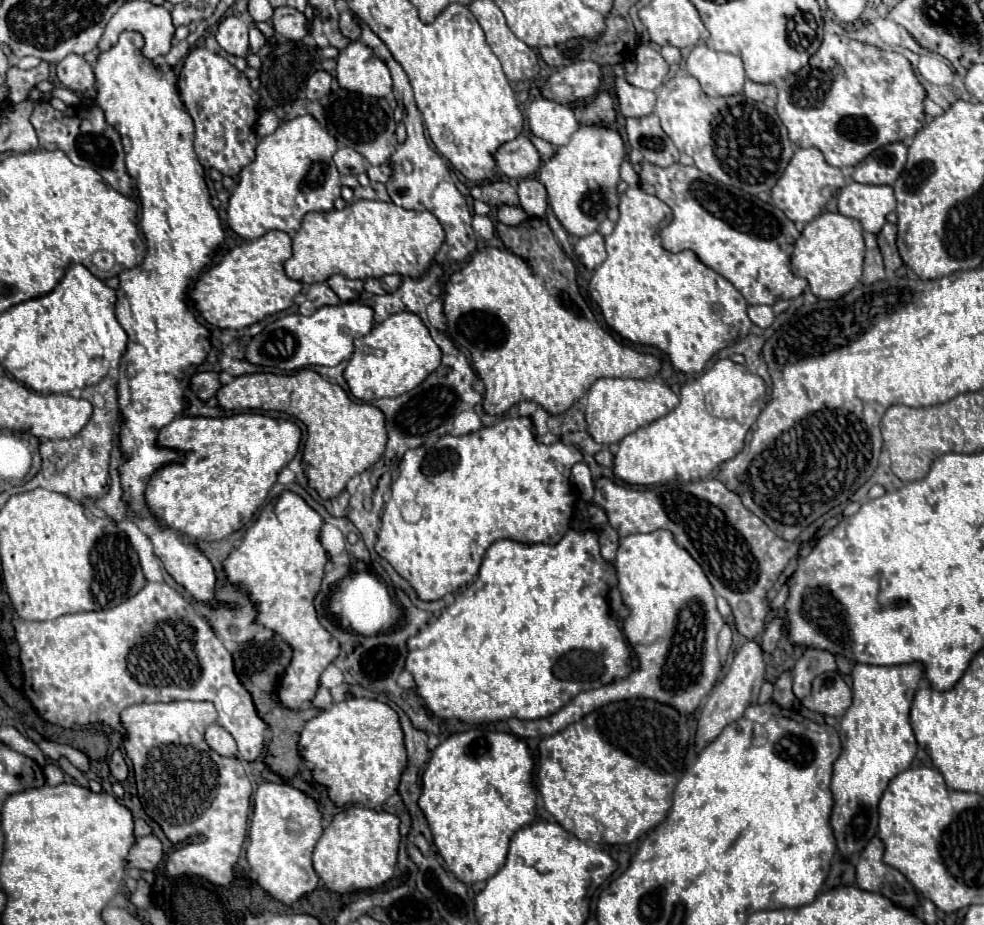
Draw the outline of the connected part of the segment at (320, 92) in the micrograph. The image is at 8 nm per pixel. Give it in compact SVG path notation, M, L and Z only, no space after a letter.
M317 70L307 80L307 98L309 100L321 100L331 92L331 76L325 70Z

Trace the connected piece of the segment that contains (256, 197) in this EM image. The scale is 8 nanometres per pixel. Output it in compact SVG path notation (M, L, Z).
M309 114L281 122L281 126L261 138L255 150L255 160L247 164L231 194L227 208L227 224L241 238L255 240L269 230L281 230L293 236L307 212L333 210L333 202L341 194L333 152L335 138Z

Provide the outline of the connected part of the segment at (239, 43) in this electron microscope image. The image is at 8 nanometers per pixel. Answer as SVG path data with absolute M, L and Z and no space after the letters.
M227 16L217 26L215 38L219 46L233 54L233 56L247 56L249 54L249 36L247 36L247 24L237 16Z

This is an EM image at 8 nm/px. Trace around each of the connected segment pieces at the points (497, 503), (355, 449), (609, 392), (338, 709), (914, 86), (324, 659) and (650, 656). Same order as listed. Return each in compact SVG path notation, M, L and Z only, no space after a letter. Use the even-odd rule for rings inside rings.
M527 416L505 418L495 426L485 426L465 436L443 436L431 448L415 448L405 452L399 464L399 476L391 486L391 500L381 516L381 532L375 550L387 560L417 592L419 600L439 600L449 592L475 580L485 550L501 538L521 544L557 544L569 530L569 520L575 508L575 492L571 488L571 468L583 456L577 446L555 442L545 446L537 442L531 420ZM405 502L417 502L423 508L423 518L407 524L401 516Z
M299 370L287 376L245 374L221 386L217 402L223 410L277 410L301 420L307 426L303 454L307 482L325 500L337 498L349 478L365 472L385 452L387 432L383 412L371 404L351 402L341 386L329 384L313 370Z
M601 378L587 392L587 432L599 444L619 442L623 436L635 432L641 426L651 424L653 420L665 416L679 404L675 392L660 378L644 380Z
M349 698L311 718L299 736L299 756L311 762L311 776L327 788L335 806L361 804L369 810L381 806L397 792L405 768L403 732L395 710L379 700Z
M825 34L819 50L809 58L807 68L777 84L777 114L789 130L793 144L819 148L831 166L857 166L869 152L893 142L911 140L925 126L925 88L917 80L913 66L903 54L885 52L839 34Z
M283 492L261 510L255 524L245 532L241 546L223 562L229 582L241 586L249 600L255 602L257 624L273 630L293 648L293 660L277 688L281 704L289 710L299 710L303 702L313 700L321 672L339 654L339 642L319 624L313 608L313 598L319 592L329 560L319 542L321 526L321 516L301 496Z
M657 530L651 534L633 534L619 540L617 548L617 560L615 560L617 580L619 580L619 592L623 598L623 604L629 608L629 616L623 620L623 632L629 640L629 646L633 648L639 668L631 672L627 678L621 678L619 682L605 684L599 690L589 690L577 694L561 712L555 712L549 718L541 720L507 720L511 732L517 738L539 738L539 736L551 736L563 730L565 726L581 720L585 714L593 712L595 708L615 702L615 700L631 700L631 698L651 698L659 704L671 706L679 710L681 714L693 714L701 700L711 692L711 688L717 682L717 674L721 670L719 654L717 654L717 634L723 628L723 618L715 606L713 588L701 570L701 566L689 556L685 548L675 544L673 534L665 530Z

